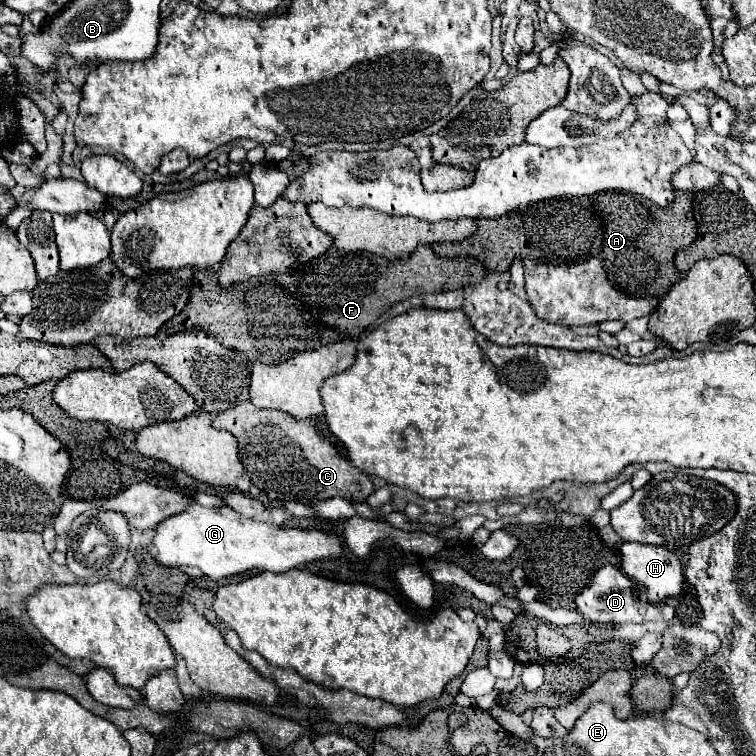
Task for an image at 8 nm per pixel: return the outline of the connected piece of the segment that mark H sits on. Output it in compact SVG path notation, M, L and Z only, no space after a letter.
M624 543L620 547L620 553L622 553L624 573L630 579L638 581L638 585L642 589L642 595L650 603L658 603L658 601L662 601L666 597L676 597L682 591L682 583L684 583L682 563L666 547L654 547L654 545L642 545L642 543Z

